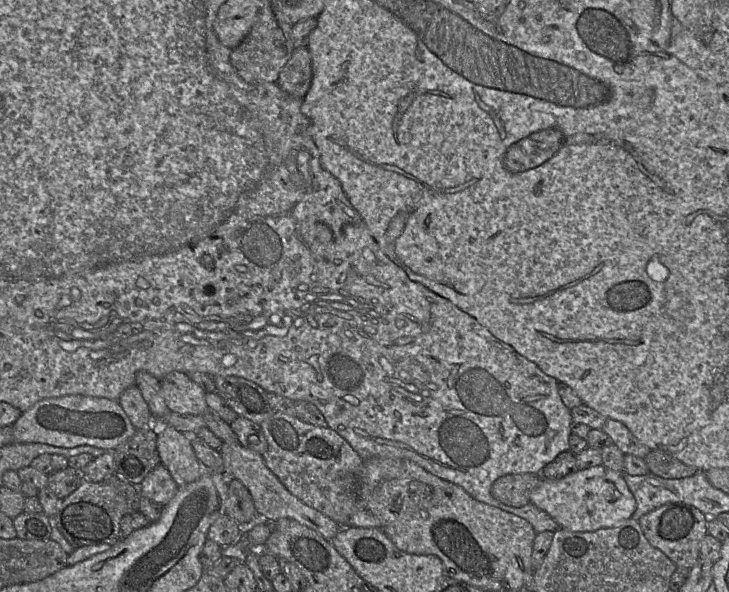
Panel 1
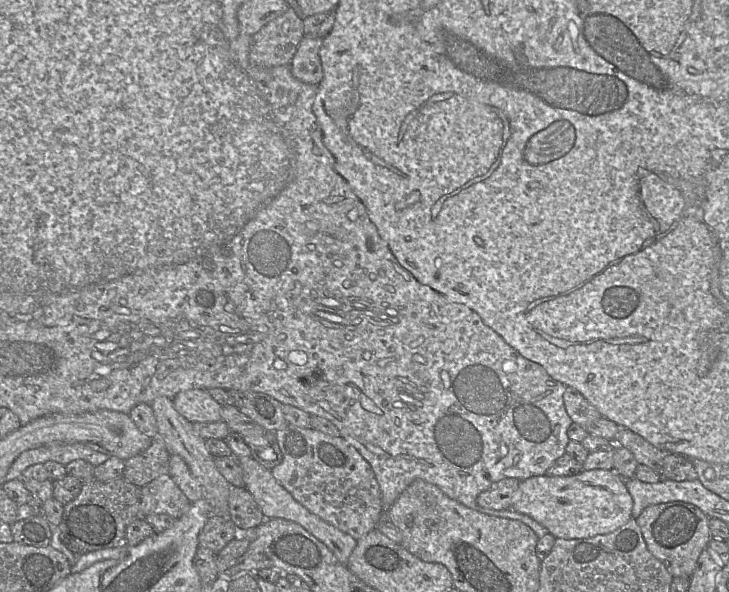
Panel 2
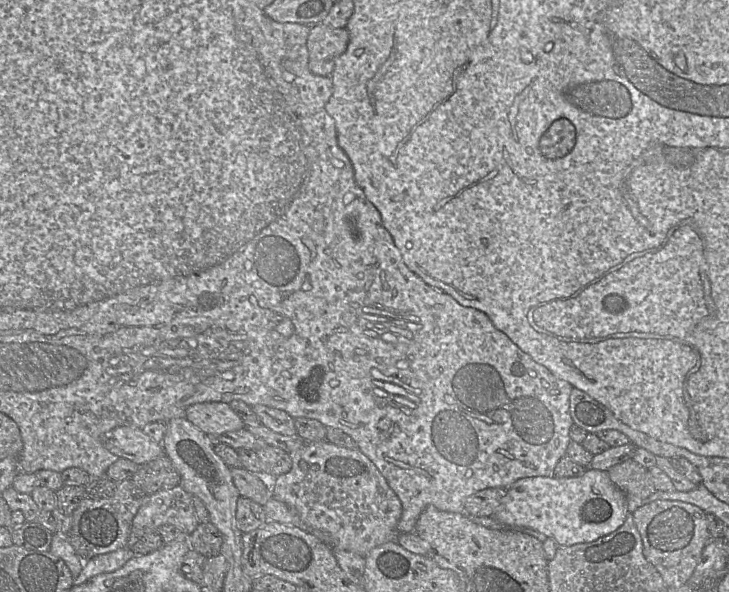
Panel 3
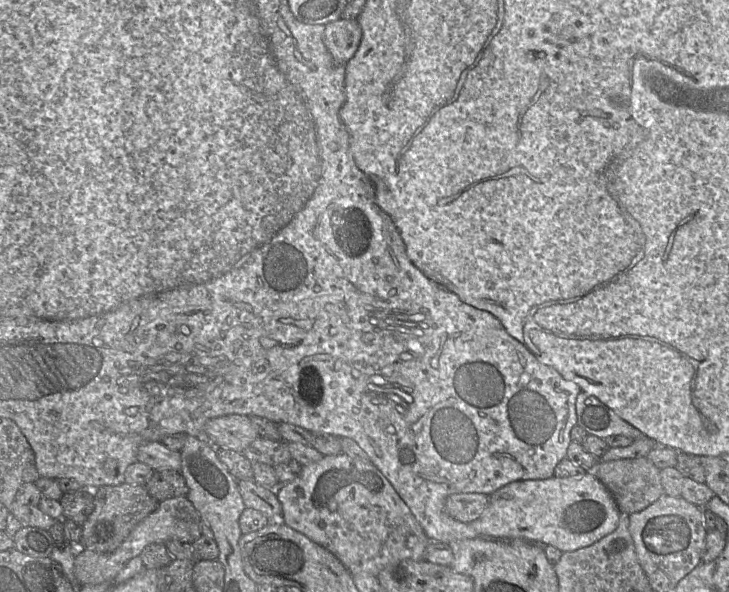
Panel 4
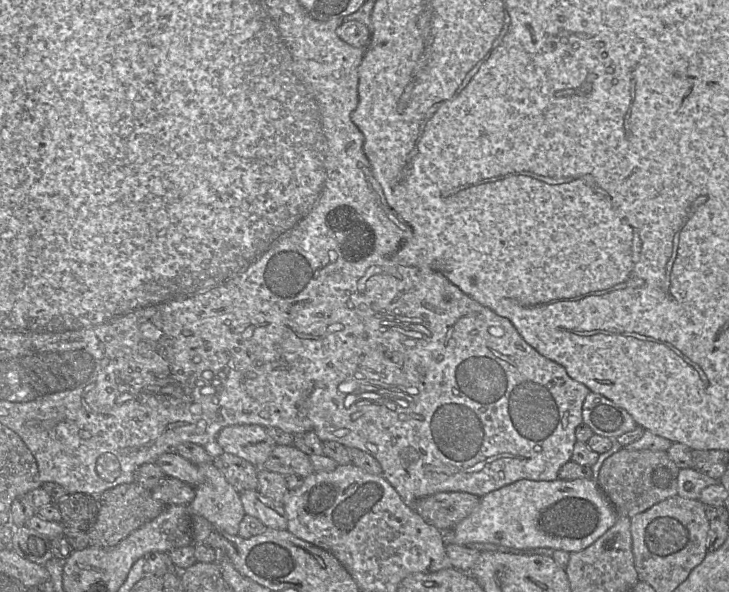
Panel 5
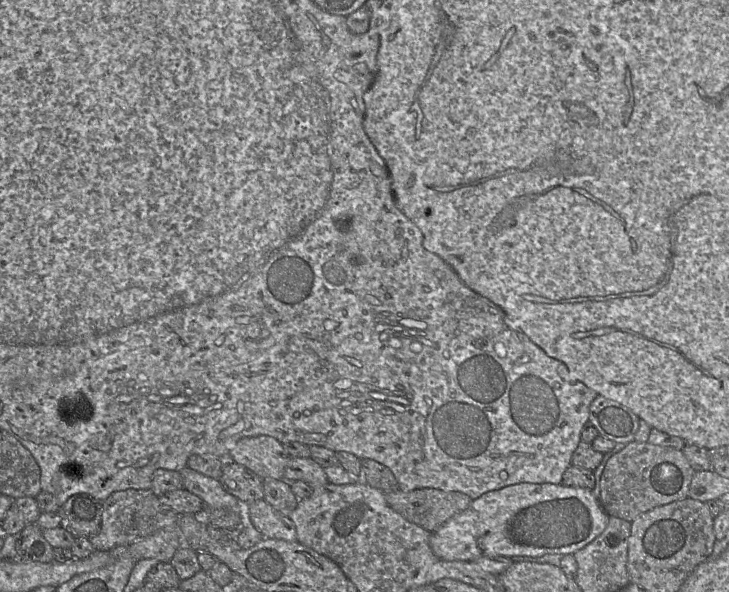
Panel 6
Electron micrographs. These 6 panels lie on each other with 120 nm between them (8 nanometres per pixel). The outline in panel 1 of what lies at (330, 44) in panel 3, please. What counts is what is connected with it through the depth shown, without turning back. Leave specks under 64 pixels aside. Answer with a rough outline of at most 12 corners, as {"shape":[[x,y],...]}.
{"shape":[[294,48],[276,82],[303,99],[311,86],[310,51]]}

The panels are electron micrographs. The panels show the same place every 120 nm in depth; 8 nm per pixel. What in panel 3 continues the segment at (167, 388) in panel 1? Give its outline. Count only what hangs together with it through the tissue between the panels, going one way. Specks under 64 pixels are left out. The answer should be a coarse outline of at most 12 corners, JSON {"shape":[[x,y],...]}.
{"shape":[[225,402],[190,405],[185,417],[212,439],[246,428]]}

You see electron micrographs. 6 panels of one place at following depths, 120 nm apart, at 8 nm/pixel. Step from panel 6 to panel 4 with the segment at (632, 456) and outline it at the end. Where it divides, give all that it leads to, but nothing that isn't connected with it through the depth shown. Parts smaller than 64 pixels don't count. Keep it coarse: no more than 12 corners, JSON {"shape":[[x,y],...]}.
{"shape":[[647,457],[601,461],[595,475],[620,513],[664,495]]}

